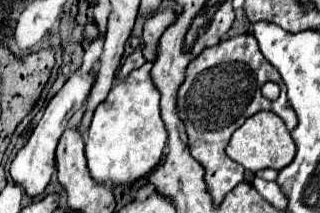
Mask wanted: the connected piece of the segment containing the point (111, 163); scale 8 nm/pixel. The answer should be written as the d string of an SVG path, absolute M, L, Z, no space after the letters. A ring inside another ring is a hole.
M152 62L130 72L130 76L118 82L106 100L96 108L88 138L86 138L86 158L90 174L96 182L132 184L142 180L160 162L166 148L166 128L160 118L160 92L150 78Z

